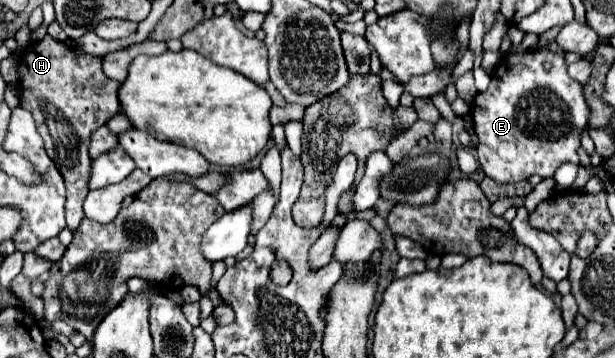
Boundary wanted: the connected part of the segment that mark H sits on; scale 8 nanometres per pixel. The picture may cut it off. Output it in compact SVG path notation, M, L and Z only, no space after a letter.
M52 36L30 42L22 50L18 60L18 82L20 106L32 112L44 148L66 180L66 222L68 230L74 232L84 218L82 204L88 194L92 162L88 156L90 134L120 112L120 82L114 80L114 90L110 90L112 82L102 72L100 56L76 52Z

